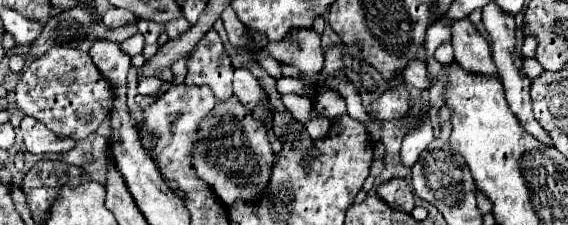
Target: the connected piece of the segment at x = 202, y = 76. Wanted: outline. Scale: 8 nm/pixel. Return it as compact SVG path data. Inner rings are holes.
M210 29L196 45L186 61L186 67L186 85L208 85L220 101L232 97L234 69L214 29Z

